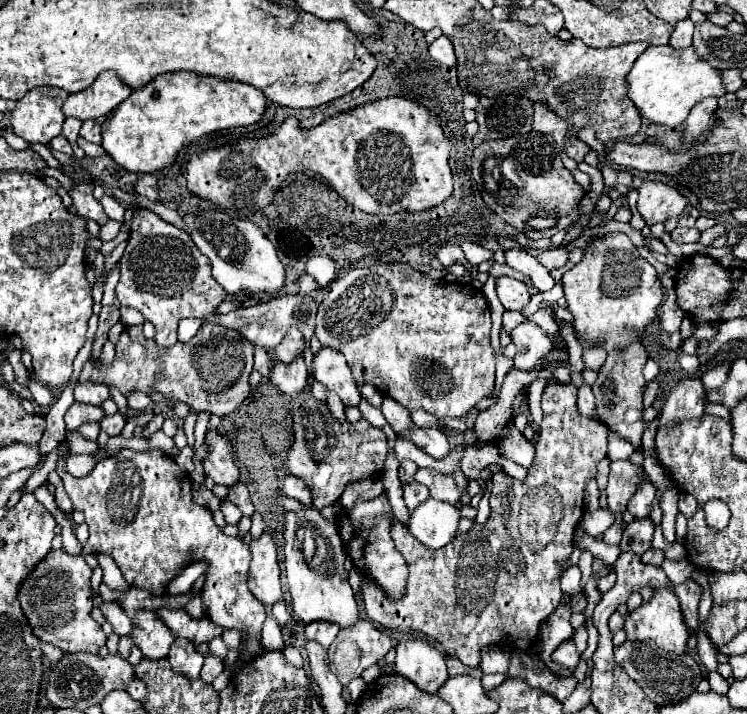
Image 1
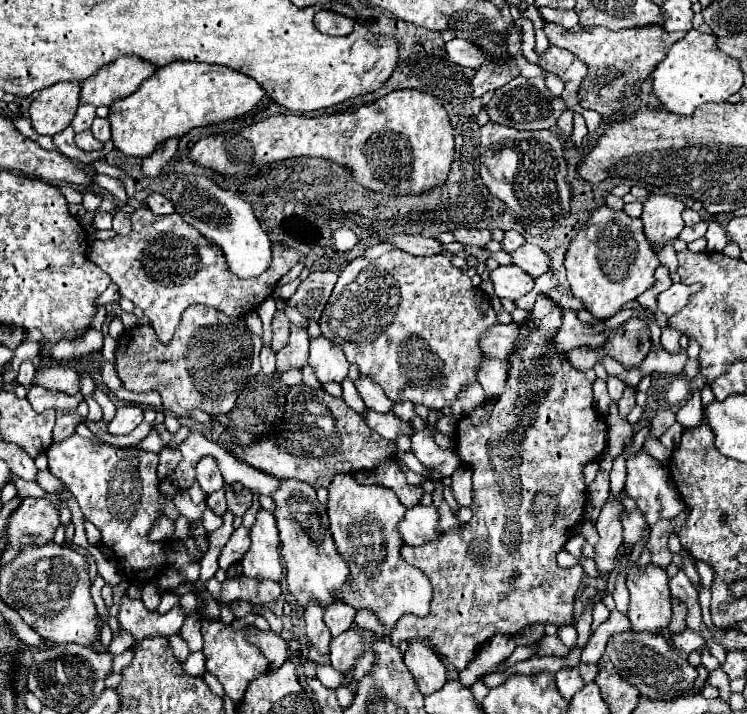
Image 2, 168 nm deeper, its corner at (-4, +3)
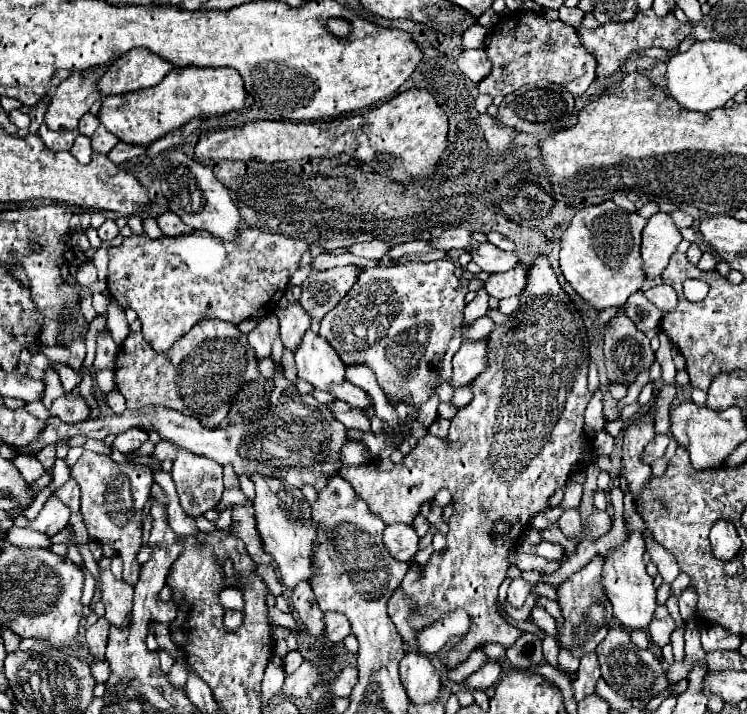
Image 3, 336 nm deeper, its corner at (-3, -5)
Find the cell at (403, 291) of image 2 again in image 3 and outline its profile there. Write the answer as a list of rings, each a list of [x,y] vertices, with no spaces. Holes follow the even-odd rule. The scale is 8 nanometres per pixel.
[[[450,259],[366,269],[364,273],[360,273],[352,289],[340,299],[340,303],[322,319],[318,335],[324,337],[334,349],[350,349],[344,357],[346,363],[358,361],[370,367],[378,379],[380,389],[392,405],[406,403],[414,409],[420,409],[434,393],[440,401],[450,403],[454,395],[452,379],[444,381],[442,385],[434,383],[442,375],[442,358],[454,331],[462,327],[462,333],[466,333],[472,327],[472,323],[464,321],[464,297],[468,293],[468,287],[456,279],[454,269],[456,267]]]

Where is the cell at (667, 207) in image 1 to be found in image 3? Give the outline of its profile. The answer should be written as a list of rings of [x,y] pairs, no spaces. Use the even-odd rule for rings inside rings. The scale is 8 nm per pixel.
[[[656,213],[648,219],[642,231],[642,259],[646,265],[646,279],[654,279],[664,271],[680,241],[682,235],[670,213]]]

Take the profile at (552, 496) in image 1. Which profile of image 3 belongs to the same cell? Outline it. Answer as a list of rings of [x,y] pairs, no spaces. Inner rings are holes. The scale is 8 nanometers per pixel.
[[[538,257],[534,267],[528,273],[528,287],[520,295],[520,309],[510,315],[504,325],[494,325],[490,337],[490,365],[472,381],[474,399],[462,407],[452,419],[448,439],[426,435],[416,443],[416,447],[404,457],[402,463],[392,463],[392,459],[372,459],[364,465],[344,465],[340,477],[352,483],[356,493],[364,495],[372,511],[376,511],[386,525],[394,523],[412,524],[412,519],[420,513],[420,505],[446,487],[454,501],[472,503],[472,509],[480,511],[456,511],[450,519],[450,531],[446,533],[446,545],[440,551],[434,551],[430,561],[420,567],[416,561],[410,561],[408,573],[400,585],[400,591],[388,601],[388,615],[400,631],[402,639],[418,649],[418,633],[436,623],[444,613],[454,609],[464,609],[470,615],[468,633],[456,643],[440,653],[442,663],[448,669],[456,669],[462,661],[468,659],[470,651],[486,643],[500,643],[512,647],[522,635],[520,629],[506,623],[498,613],[498,587],[506,577],[508,569],[516,559],[518,537],[532,525],[532,519],[550,509],[550,497],[554,491],[562,489],[568,477],[582,465],[584,455],[592,449],[592,439],[584,431],[584,409],[592,399],[588,389],[588,337],[586,327],[580,319],[570,297],[562,291],[554,271],[550,269],[548,257]],[[408,595],[420,599],[424,611],[412,615],[408,611]]]

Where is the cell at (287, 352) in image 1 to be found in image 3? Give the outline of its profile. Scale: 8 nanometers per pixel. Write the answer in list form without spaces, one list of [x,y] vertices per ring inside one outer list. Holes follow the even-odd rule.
[[[276,315],[264,317],[256,325],[256,329],[250,331],[248,341],[254,347],[258,359],[264,359],[264,357],[270,357],[272,355],[272,343],[278,337],[278,331],[280,331],[280,325],[278,325],[278,317]]]

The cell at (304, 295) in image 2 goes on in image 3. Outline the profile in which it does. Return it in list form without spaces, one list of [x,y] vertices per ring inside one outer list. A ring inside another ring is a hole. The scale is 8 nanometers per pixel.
[[[354,265],[332,267],[314,277],[308,277],[302,283],[302,295],[298,303],[312,319],[320,321],[330,309],[336,307],[340,297],[348,293],[356,277],[358,269]]]

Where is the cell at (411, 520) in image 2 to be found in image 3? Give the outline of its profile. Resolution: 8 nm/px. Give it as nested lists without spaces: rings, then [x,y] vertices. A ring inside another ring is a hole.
[[[394,523],[388,525],[384,531],[384,545],[388,547],[390,555],[400,561],[412,561],[412,557],[418,551],[420,537],[412,525],[406,523]]]

